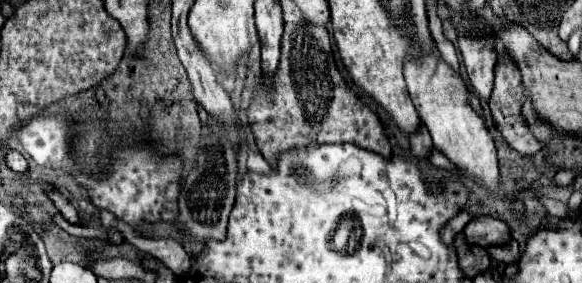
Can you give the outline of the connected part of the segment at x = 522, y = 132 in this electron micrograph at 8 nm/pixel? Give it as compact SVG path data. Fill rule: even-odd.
M499 59L497 67L495 67L495 85L493 85L493 93L489 99L489 107L491 107L491 115L503 135L503 139L509 143L509 147L513 147L515 151L521 149L523 155L533 155L539 149L543 149L543 143L535 139L535 135L531 133L531 129L527 127L527 121L521 115L521 105L523 105L523 85L521 85L521 73L517 69L517 65L513 63L513 59ZM523 141L527 145L523 145Z

